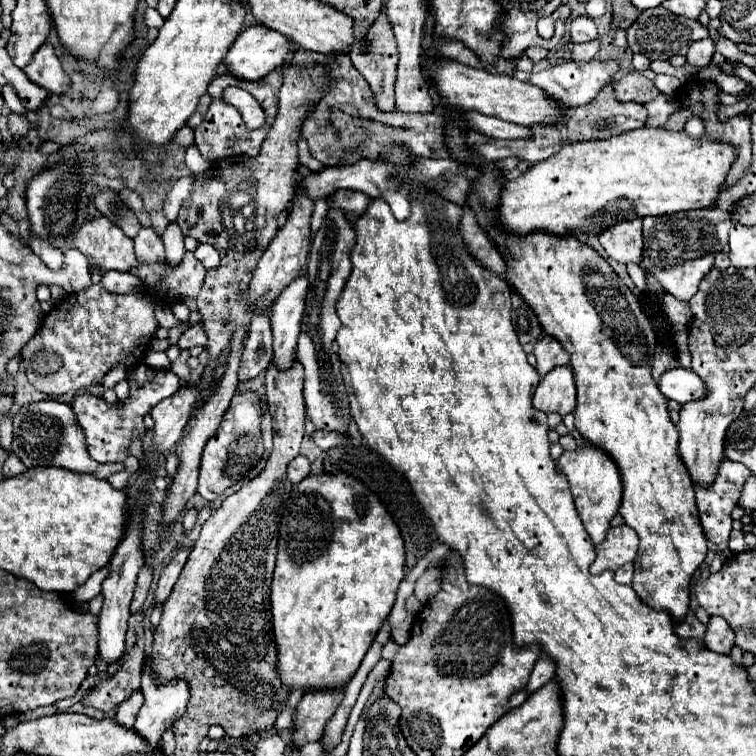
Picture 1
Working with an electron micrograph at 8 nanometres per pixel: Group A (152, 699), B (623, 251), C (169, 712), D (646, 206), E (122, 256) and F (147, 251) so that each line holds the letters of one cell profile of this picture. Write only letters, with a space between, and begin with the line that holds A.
A C
B
D
E
F

